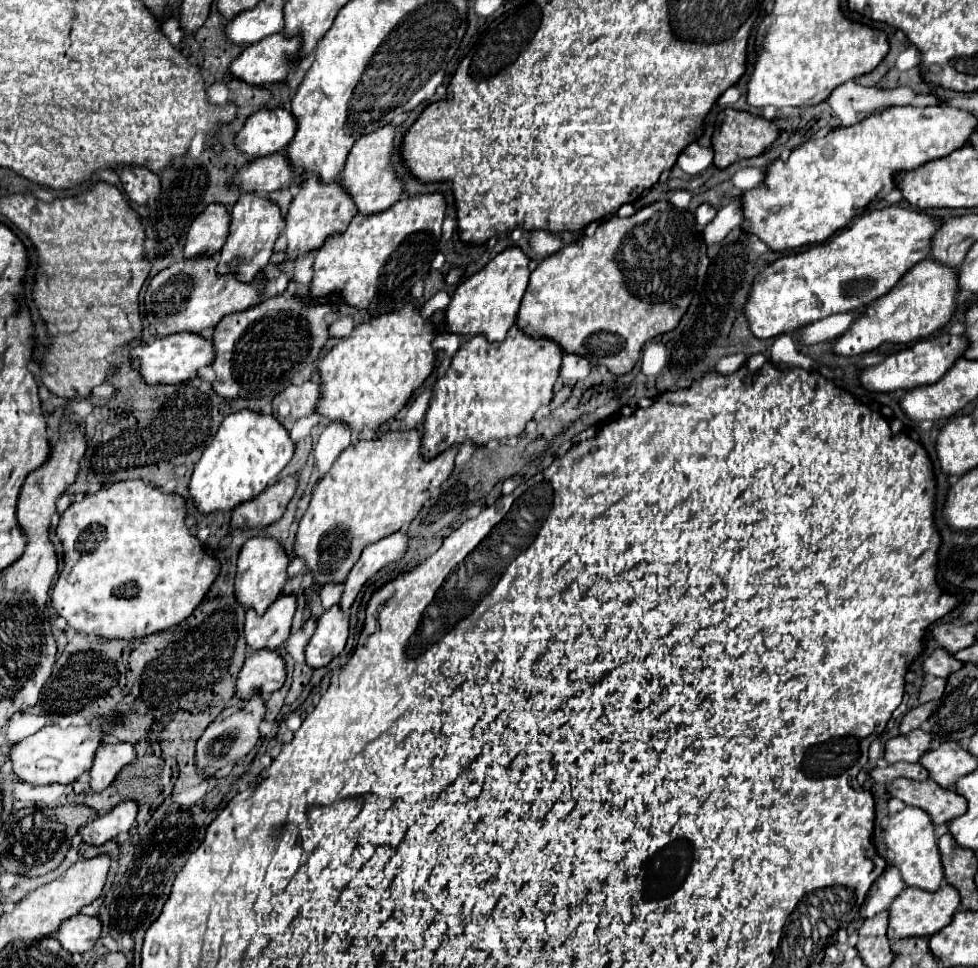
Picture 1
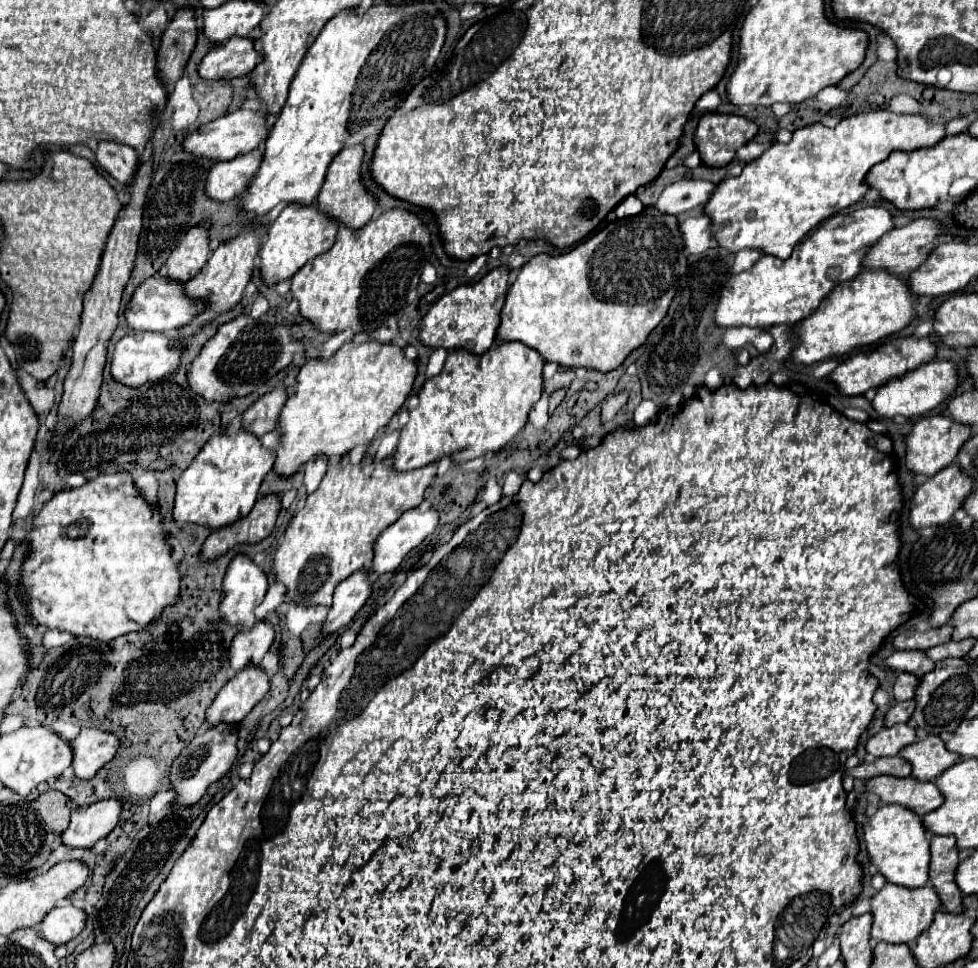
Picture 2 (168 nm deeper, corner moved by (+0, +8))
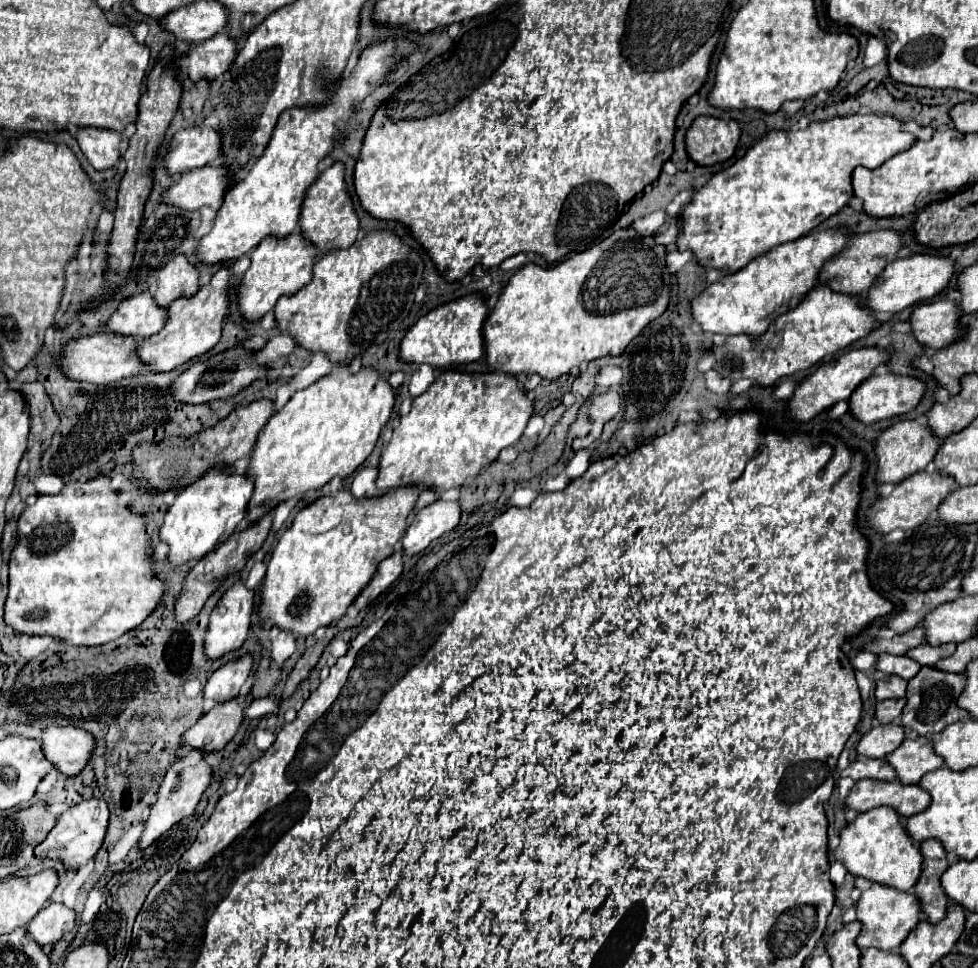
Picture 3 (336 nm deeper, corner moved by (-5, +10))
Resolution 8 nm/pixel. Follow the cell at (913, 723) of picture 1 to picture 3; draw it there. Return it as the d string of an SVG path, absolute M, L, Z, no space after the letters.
M886 699L878 701L876 705L876 719L880 723L892 723L902 715L902 709L906 707L906 699Z

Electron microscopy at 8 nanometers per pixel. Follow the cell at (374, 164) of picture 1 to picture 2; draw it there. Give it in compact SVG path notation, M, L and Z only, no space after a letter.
M363 145L347 147L341 153L337 153L337 157L331 161L331 165L327 169L325 183L315 199L315 205L321 213L325 213L327 217L339 221L339 225L345 225L353 231L361 229L371 219L371 215L375 211L375 201L369 193L365 193L365 187L363 187L361 177L359 177L361 159L363 159Z

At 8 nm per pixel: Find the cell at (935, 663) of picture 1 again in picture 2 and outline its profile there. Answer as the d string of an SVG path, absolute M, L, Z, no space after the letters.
M895 651L893 655L889 655L883 665L887 669L893 669L893 671L905 671L905 673L913 673L913 675L925 675L929 671L933 671L933 661L929 661L925 657L925 653L901 653L901 651Z

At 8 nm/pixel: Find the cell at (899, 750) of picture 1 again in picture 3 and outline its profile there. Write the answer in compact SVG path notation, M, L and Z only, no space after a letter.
M888 723L888 725L880 725L880 727L874 727L868 733L864 733L856 751L858 751L858 755L866 755L872 759L888 757L896 747L900 747L900 743L904 739L906 739L904 727L900 723Z

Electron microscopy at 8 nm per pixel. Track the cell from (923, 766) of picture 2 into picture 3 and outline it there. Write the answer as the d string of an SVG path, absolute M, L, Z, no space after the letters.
M928 737L906 739L888 755L888 761L894 765L902 783L918 783L922 775L942 767L942 759L934 755L934 743Z

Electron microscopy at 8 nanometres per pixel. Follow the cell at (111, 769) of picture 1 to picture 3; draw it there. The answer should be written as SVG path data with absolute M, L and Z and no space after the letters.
M52 725L44 729L40 741L46 759L50 759L64 775L78 775L92 759L96 747L96 737L74 725Z

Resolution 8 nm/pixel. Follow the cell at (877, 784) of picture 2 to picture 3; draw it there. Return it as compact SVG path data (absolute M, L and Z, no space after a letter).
M862 779L852 787L846 807L856 811L868 811L874 807L894 807L900 815L912 817L930 805L930 795L920 785L904 785L902 781L878 781Z

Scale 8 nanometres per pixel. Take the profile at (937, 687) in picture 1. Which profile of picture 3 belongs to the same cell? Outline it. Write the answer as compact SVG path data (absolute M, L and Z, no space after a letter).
M888 675L888 677L878 677L876 679L876 699L898 699L906 697L906 679L898 679L898 675Z

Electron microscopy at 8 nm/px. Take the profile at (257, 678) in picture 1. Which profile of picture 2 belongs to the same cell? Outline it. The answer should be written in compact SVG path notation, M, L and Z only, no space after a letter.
M259 667L247 669L245 673L237 673L237 677L227 681L227 685L217 693L215 701L209 705L205 713L205 727L213 729L221 723L241 723L267 691L269 679Z

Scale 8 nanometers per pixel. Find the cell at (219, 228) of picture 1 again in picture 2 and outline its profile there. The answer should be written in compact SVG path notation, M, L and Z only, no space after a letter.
M199 225L189 229L183 241L171 251L165 263L165 277L177 283L187 283L193 279L209 259L209 225Z

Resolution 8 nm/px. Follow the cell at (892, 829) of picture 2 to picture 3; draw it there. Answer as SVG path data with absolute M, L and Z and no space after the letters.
M876 807L874 811L860 813L850 821L842 829L840 845L832 855L844 861L852 875L860 875L900 891L912 891L914 879L922 873L922 851L918 851L914 841L910 841L904 817L900 817L898 811L892 811L892 807Z

